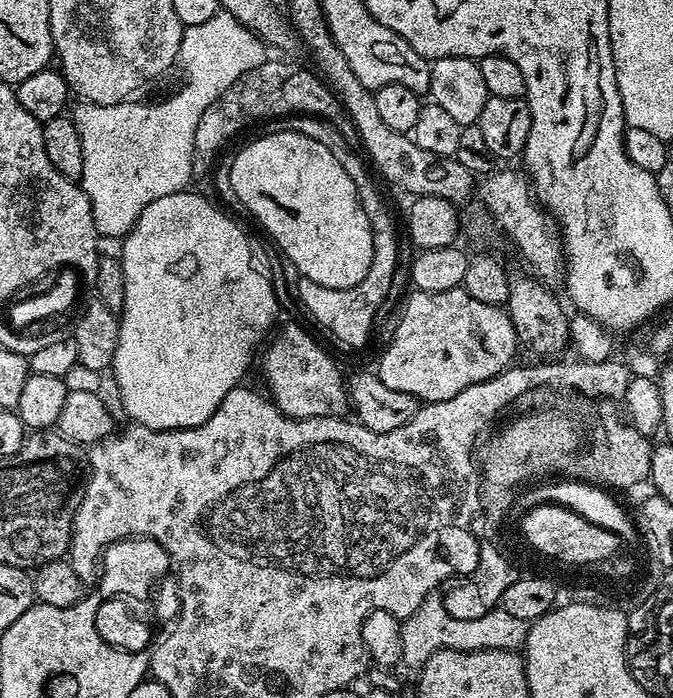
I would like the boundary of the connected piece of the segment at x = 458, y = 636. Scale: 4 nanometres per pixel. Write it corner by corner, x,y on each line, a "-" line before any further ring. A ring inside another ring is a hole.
433,594
424,599
422,606
414,610
401,623
402,664
403,667
419,670
438,650
458,650
477,652
478,650
516,650
528,637
529,621
506,614
503,606
482,614
482,618
454,618
446,610
443,599

